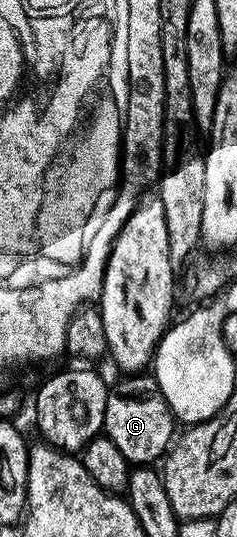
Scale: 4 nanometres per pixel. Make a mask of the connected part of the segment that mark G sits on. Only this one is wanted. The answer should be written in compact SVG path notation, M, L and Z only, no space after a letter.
M139 372L134 376L124 378L127 378L124 382L110 387L105 404L102 433L109 440L113 440L113 444L117 444L117 449L121 452L121 456L125 456L127 462L132 464L158 463L166 455L176 437L177 421L154 377Z

